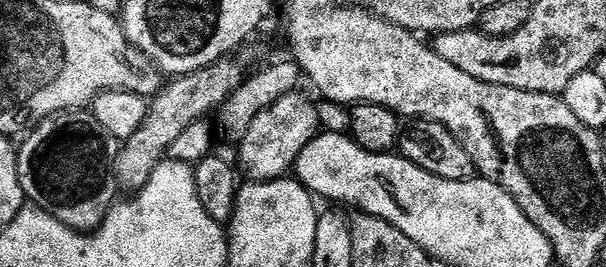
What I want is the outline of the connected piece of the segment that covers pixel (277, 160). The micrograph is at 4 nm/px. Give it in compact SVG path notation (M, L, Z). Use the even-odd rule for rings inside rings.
M301 90L288 92L279 102L275 102L255 122L251 122L251 130L241 139L239 151L241 151L241 164L239 168L245 172L250 181L268 182L280 180L286 175L285 172L296 165L299 154L303 154L303 146L311 142L322 127L321 116L317 108L301 93ZM245 171L245 172L244 172Z

